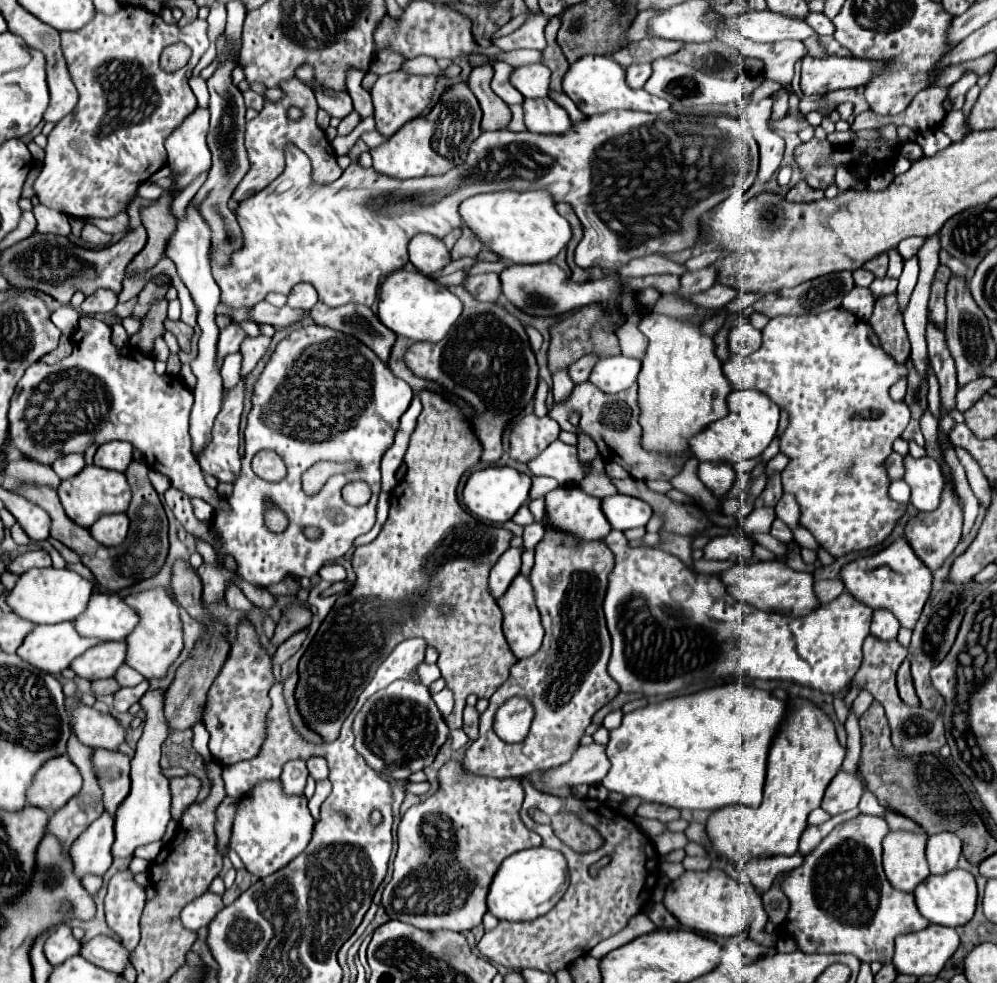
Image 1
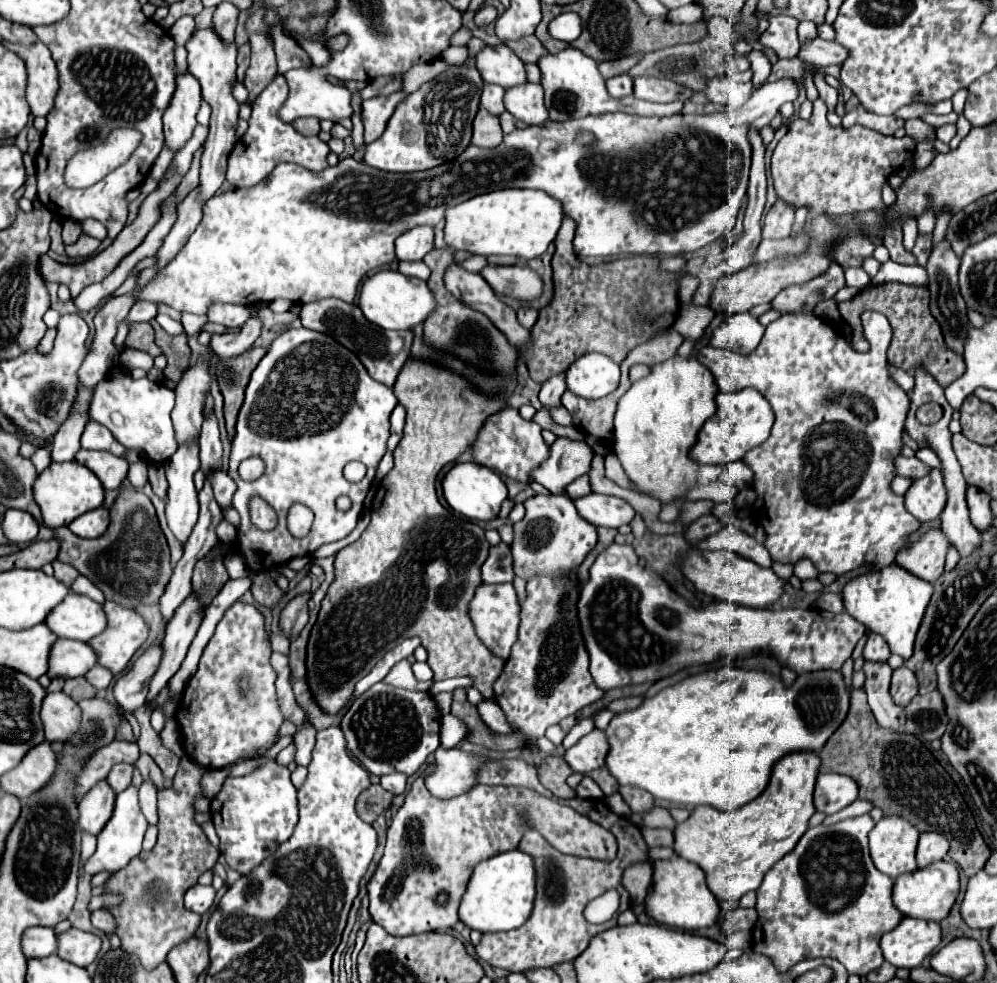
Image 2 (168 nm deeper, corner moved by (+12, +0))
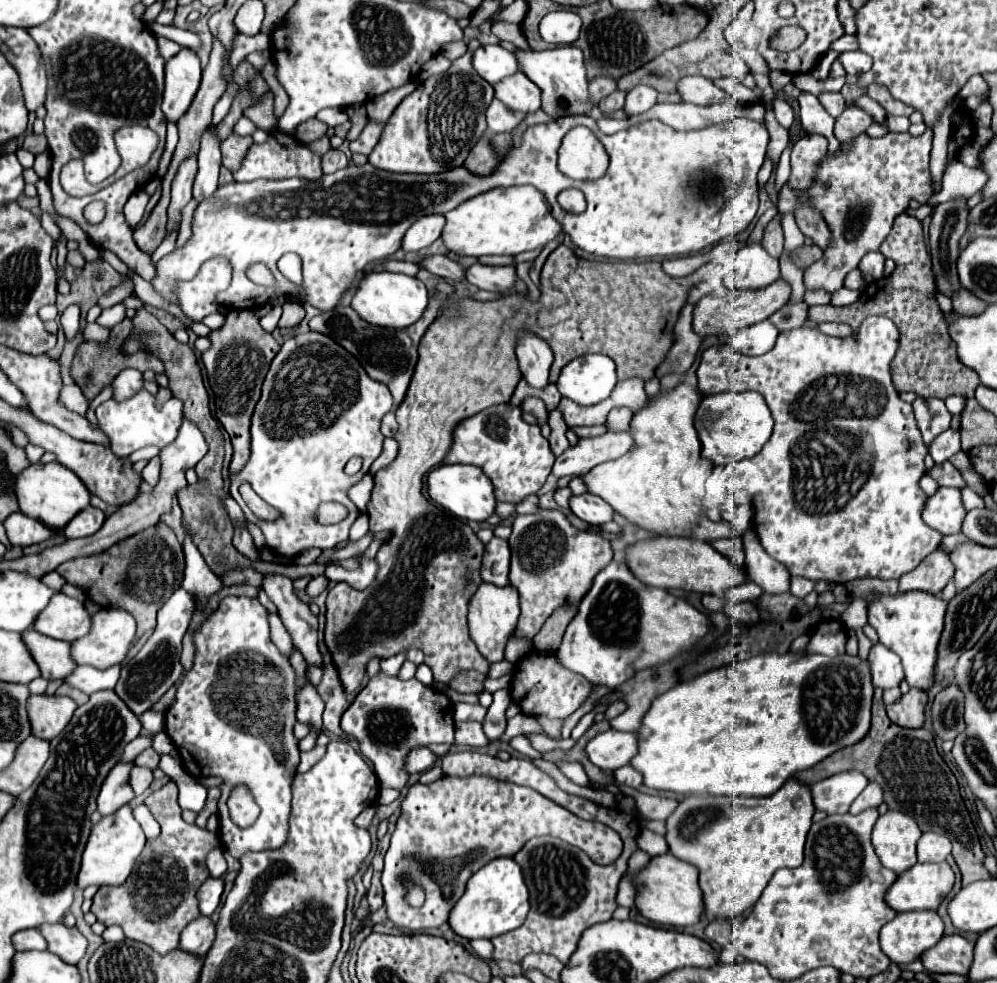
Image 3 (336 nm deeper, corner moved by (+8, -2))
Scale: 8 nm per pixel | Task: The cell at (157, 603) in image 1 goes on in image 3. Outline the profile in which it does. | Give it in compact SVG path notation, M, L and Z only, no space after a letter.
M99 609L95 615L91 615L91 633L71 643L71 657L75 657L77 665L93 665L97 669L107 669L111 665L123 663L133 637L135 637L135 619L127 611Z

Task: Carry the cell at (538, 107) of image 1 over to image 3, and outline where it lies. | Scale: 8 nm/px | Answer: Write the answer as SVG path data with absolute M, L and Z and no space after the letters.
M521 71L493 85L495 99L505 103L513 111L535 113L541 107L541 89L529 81Z

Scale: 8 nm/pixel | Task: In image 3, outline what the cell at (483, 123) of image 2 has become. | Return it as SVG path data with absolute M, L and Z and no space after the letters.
M481 137L481 141L471 149L471 153L469 153L467 161L463 163L463 167L469 173L481 175L481 177L495 171L495 153L493 153L491 145L487 143L487 137Z

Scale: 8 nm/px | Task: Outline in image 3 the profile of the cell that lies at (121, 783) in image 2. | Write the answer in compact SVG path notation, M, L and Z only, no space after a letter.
M133 767L131 771L131 787L135 791L135 795L141 795L153 781L153 771L147 767Z

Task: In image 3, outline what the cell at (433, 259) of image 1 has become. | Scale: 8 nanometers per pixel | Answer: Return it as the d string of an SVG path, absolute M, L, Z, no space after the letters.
M443 215L419 217L419 221L415 221L415 225L411 225L411 229L405 233L403 249L405 251L419 251L423 247L429 247L435 239L439 239L443 225L445 225Z

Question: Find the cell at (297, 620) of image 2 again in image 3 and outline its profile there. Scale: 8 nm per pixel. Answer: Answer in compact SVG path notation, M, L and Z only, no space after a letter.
M325 575L313 577L313 579L309 581L309 585L307 585L307 593L309 593L311 597L317 597L323 589L327 589L327 585L329 585L329 579L327 579Z

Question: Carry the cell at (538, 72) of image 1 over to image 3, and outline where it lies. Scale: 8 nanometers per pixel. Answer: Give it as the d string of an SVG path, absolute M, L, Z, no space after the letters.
M481 45L479 49L475 49L473 67L491 85L519 71L515 55L501 45Z

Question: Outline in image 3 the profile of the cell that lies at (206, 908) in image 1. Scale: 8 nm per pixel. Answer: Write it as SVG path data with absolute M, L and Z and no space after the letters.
M209 877L197 891L197 899L199 899L199 911L203 915L211 915L219 901L221 901L221 893L223 893L223 879L221 877Z

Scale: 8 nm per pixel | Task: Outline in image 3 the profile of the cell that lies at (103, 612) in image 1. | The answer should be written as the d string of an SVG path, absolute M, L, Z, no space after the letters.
M55 593L55 597L51 597L47 609L39 613L33 625L35 631L69 643L87 635L89 627L91 615L83 607L83 603L63 593Z

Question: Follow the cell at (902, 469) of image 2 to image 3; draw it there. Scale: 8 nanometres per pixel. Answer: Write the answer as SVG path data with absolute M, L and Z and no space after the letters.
M945 461L945 463L941 463L941 465L935 465L935 467L929 471L929 475L931 475L941 487L955 487L955 489L967 487L967 483L965 483L965 479L961 477L961 473L959 473L949 461Z

